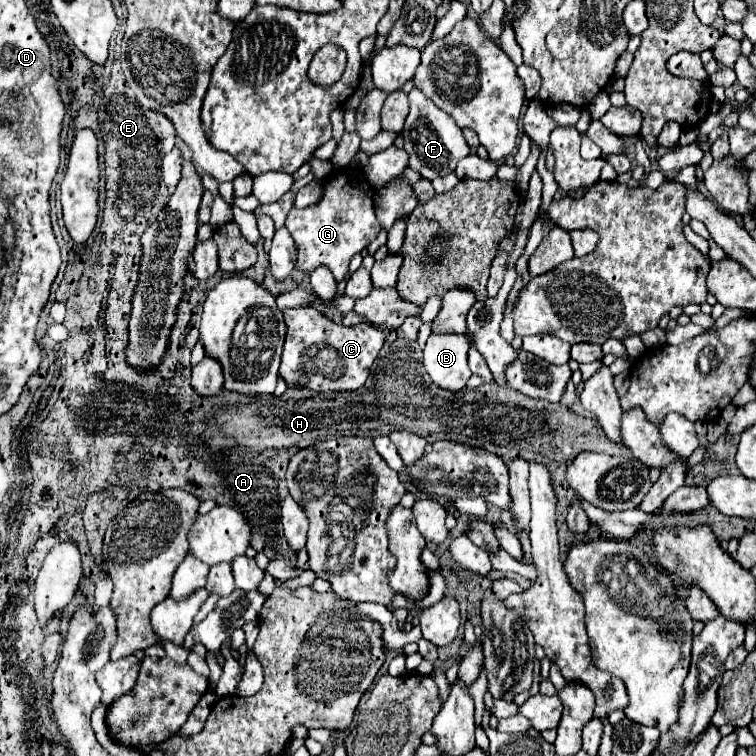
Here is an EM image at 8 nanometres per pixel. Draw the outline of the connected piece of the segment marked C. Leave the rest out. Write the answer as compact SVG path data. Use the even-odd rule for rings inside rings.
M285 308L283 318L287 324L287 336L285 336L279 376L285 380L287 386L297 384L315 392L353 392L365 384L365 380L369 378L369 370L385 342L385 334L379 328L371 324L357 324L351 328L337 326L313 308Z

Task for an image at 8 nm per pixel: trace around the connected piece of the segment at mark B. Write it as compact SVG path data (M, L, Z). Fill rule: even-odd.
M431 334L423 348L423 366L435 384L445 384L445 390L457 392L471 378L471 370L467 364L469 342L463 334Z

